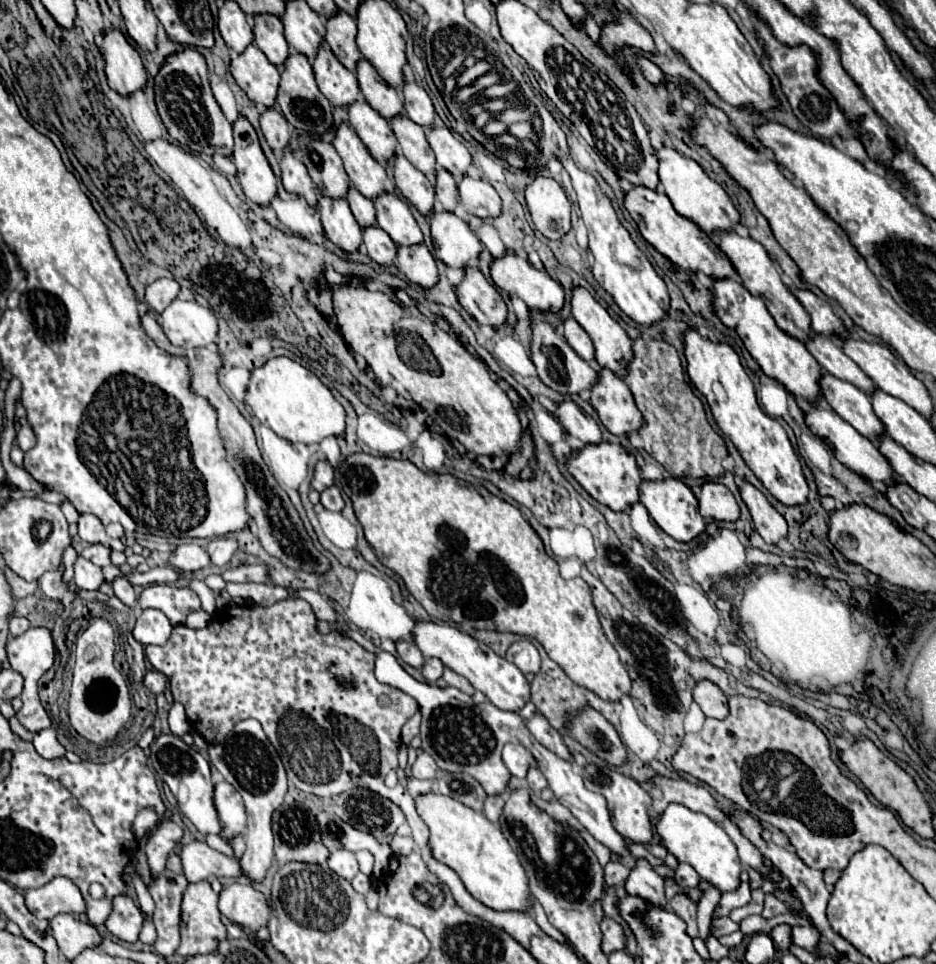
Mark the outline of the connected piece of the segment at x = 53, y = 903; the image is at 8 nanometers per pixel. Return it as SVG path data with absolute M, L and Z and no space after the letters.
M54 878L46 886L26 890L24 900L26 900L26 908L34 916L44 920L52 920L60 912L68 912L68 914L86 912L86 902L78 886L74 886L74 882L70 882L68 878Z

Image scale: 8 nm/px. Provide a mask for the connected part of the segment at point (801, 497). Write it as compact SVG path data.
M688 330L686 338L686 360L688 376L694 386L706 396L714 420L724 434L730 436L734 446L740 450L744 462L766 486L766 490L786 506L800 506L808 498L808 482L802 472L802 464L786 436L786 430L768 414L764 414L756 402L754 384L744 372L738 354L728 344L704 340L696 330Z

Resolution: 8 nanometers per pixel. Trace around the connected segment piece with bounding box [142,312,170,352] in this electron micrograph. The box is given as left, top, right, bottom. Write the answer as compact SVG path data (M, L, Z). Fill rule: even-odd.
M148 312L146 316L142 316L142 326L144 326L146 334L156 342L156 346L160 346L162 350L170 352L170 348L168 348L168 338L166 338L166 334L162 332L162 328L158 326L158 322L152 318L152 312Z

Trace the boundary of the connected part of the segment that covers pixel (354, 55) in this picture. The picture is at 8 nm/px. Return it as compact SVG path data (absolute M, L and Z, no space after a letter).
M342 10L336 16L328 18L326 22L326 44L332 48L334 56L352 72L356 72L356 64L362 58L354 42L356 32L358 28L356 28L354 18Z

